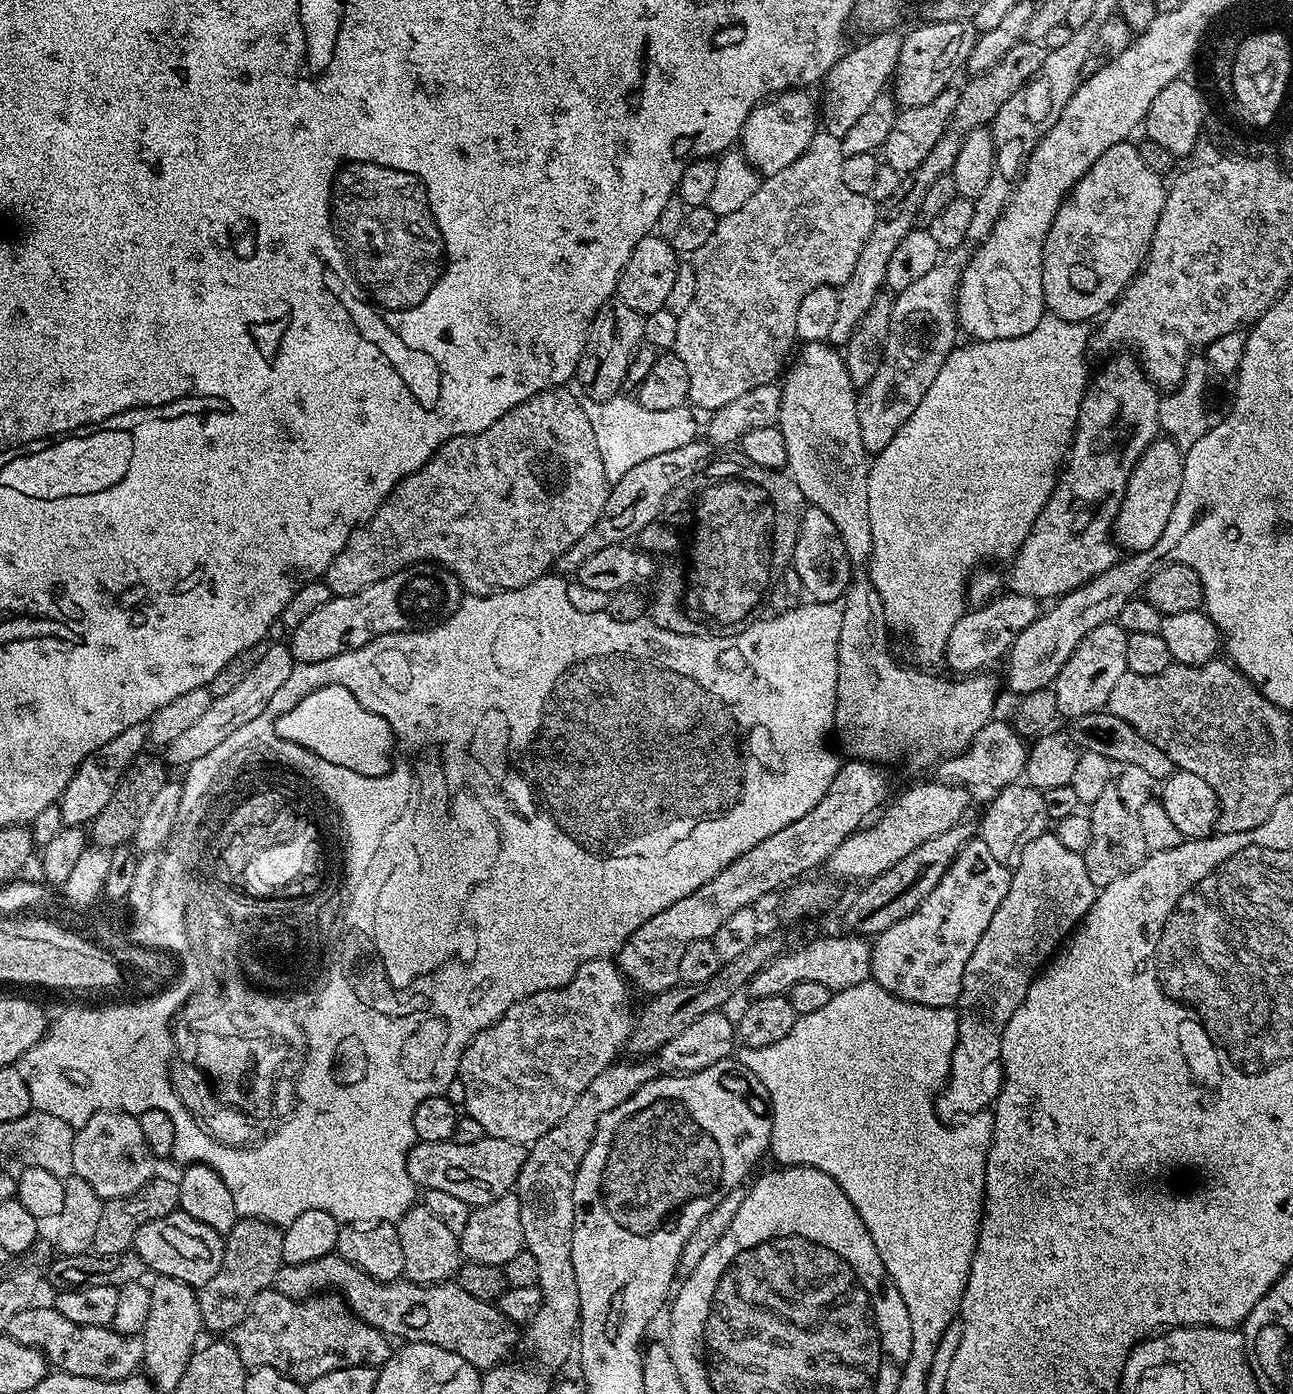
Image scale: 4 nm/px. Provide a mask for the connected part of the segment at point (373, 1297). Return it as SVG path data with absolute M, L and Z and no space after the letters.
M339 1254L324 1256L320 1260L308 1261L305 1264L290 1264L280 1267L274 1288L275 1291L286 1294L291 1300L307 1300L309 1296L324 1294L329 1290L342 1294L344 1303L351 1308L359 1320L374 1326L385 1336L410 1344L426 1342L430 1346L442 1346L442 1350L462 1354L462 1358L466 1358L466 1362L470 1362L475 1368L481 1370L503 1365L507 1361L504 1359L511 1354L512 1347L515 1344L517 1347L518 1344L517 1325L506 1319L495 1303L487 1304L466 1294L466 1290L462 1290L459 1284L455 1282L415 1284L413 1280L407 1278L387 1282L376 1280L358 1266L346 1262Z

